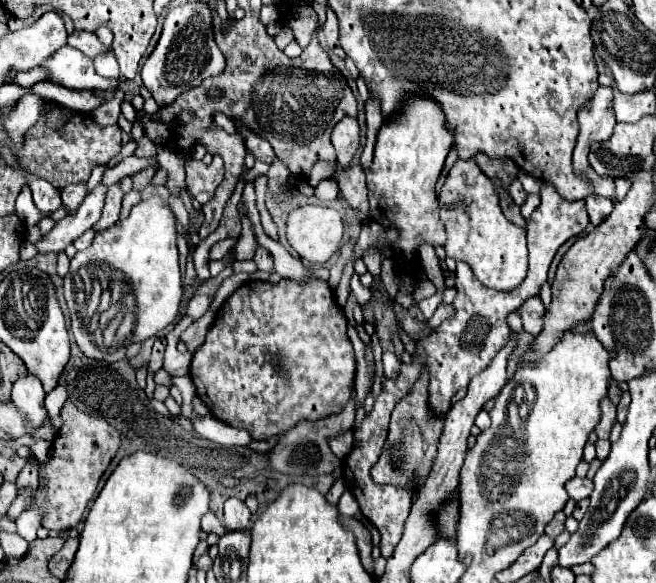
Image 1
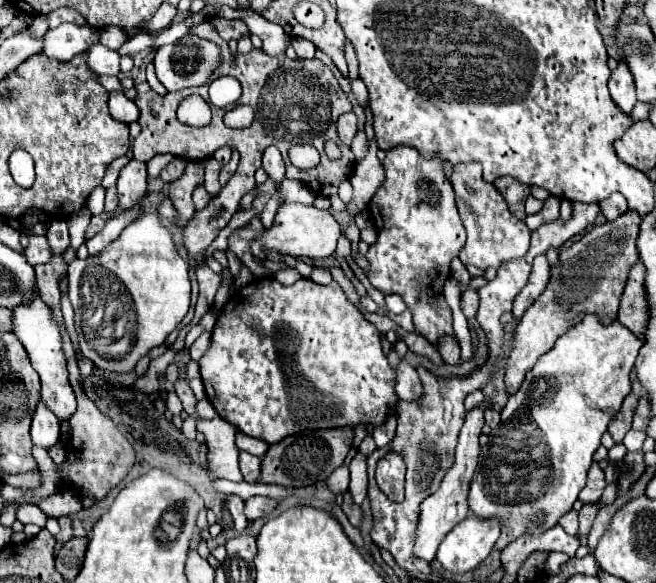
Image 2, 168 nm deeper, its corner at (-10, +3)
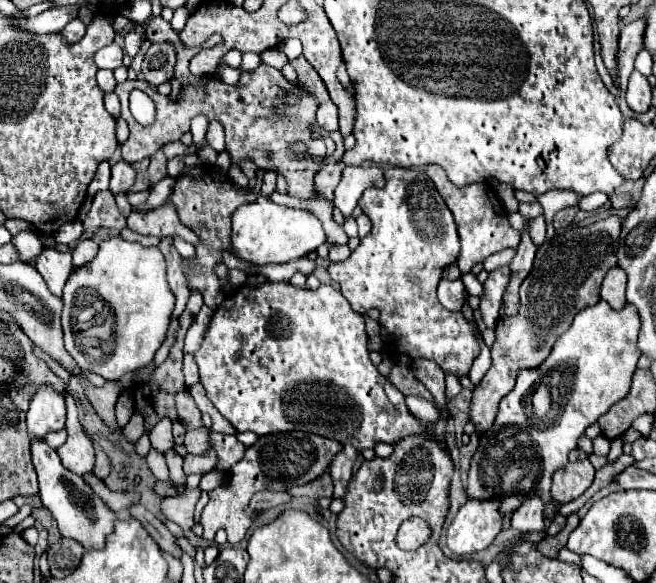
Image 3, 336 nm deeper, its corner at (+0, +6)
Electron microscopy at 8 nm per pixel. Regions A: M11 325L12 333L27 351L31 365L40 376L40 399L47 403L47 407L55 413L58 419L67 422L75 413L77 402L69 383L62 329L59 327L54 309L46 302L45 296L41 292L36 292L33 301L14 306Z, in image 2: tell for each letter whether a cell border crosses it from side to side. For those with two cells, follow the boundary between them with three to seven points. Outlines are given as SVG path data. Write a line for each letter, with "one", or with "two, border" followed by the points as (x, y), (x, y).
A: one

